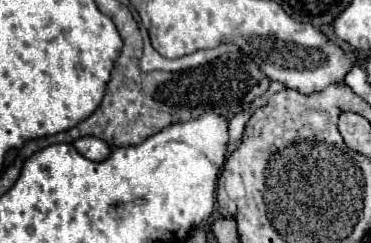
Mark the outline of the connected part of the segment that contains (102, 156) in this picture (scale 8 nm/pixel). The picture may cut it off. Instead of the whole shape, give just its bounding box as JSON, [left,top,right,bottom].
[73,136,111,162]

